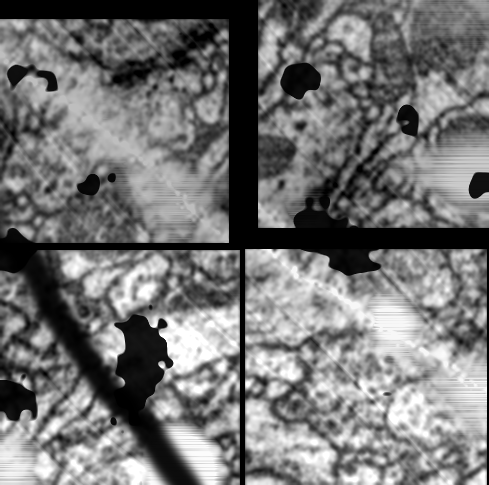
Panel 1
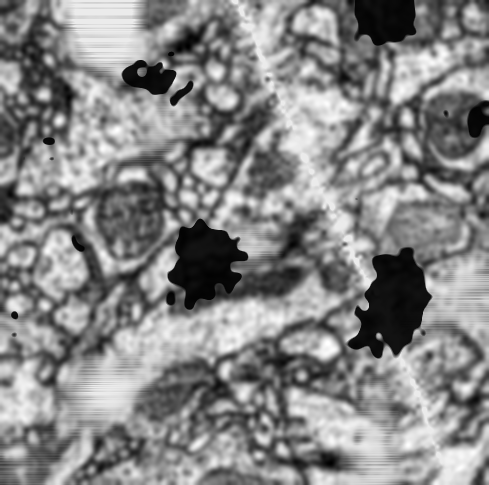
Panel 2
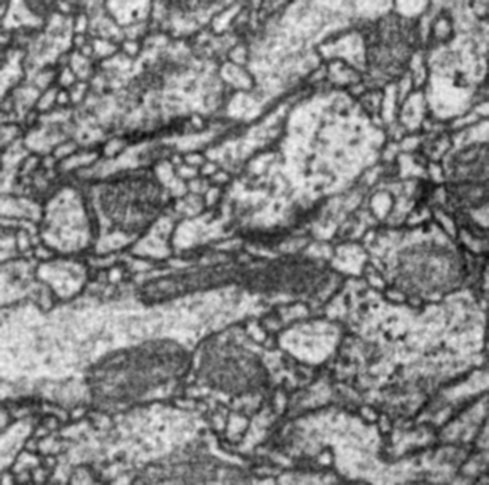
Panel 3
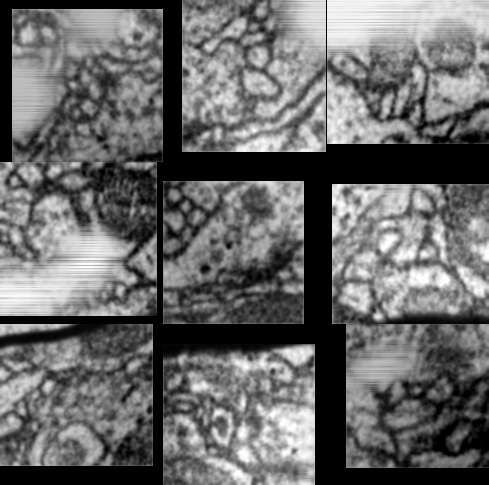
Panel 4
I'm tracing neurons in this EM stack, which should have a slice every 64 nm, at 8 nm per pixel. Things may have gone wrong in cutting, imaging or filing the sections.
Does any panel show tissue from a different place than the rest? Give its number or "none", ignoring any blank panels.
none

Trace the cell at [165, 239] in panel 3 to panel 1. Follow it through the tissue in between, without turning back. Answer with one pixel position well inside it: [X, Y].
[141, 287]

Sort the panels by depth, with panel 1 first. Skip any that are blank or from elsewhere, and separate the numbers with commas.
1, 2, 4, 3

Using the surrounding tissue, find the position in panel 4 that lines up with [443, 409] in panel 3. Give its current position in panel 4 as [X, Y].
[460, 370]

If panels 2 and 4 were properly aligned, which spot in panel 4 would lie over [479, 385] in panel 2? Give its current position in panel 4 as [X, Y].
[476, 392]

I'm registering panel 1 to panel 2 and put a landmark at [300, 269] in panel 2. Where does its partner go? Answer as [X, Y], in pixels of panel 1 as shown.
[285, 285]

